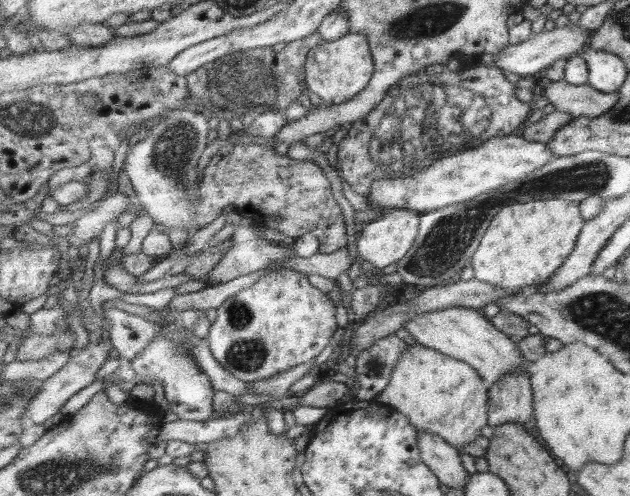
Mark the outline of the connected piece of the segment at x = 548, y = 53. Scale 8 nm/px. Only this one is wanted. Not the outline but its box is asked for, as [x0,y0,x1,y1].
[490,24,590,78]

